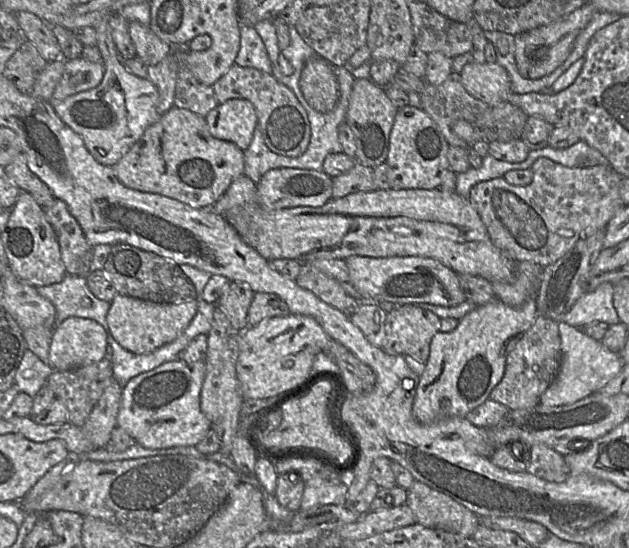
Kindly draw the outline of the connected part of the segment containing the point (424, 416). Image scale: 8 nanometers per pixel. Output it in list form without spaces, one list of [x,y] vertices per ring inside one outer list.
[[[497,298],[476,306],[459,320],[454,330],[435,333],[430,342],[429,357],[415,388],[412,405],[415,419],[420,423],[428,424],[446,417],[465,417],[469,411],[486,401],[504,375],[508,352],[523,333],[534,324],[538,316],[536,298],[520,306],[509,306]]]

